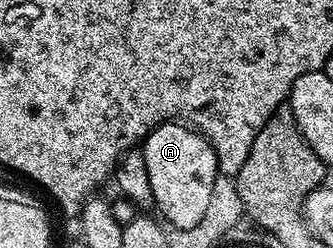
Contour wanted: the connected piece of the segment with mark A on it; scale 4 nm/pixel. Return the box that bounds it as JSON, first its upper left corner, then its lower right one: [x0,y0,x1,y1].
[143,121,219,230]

